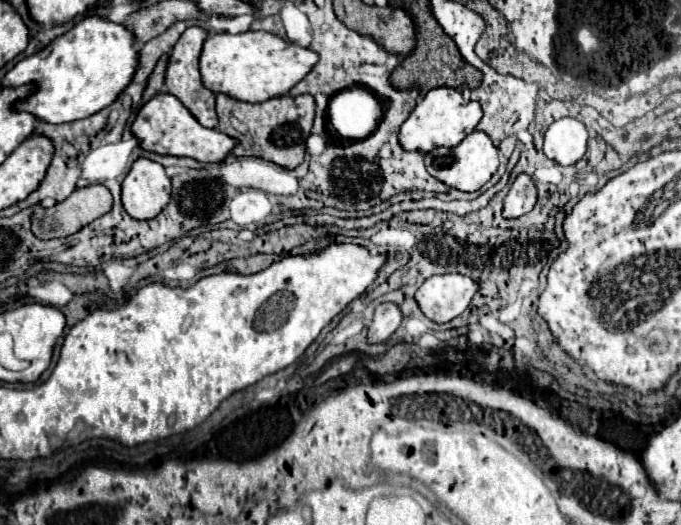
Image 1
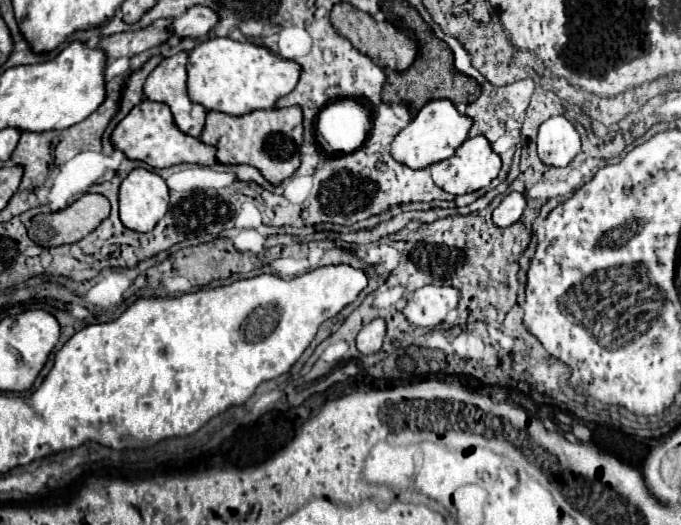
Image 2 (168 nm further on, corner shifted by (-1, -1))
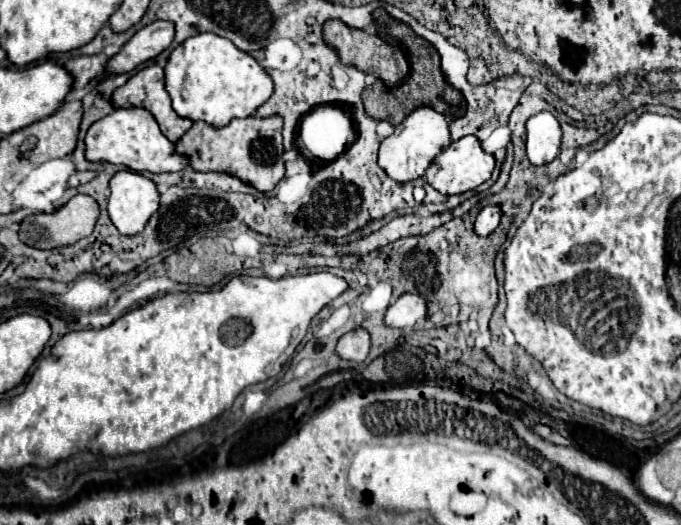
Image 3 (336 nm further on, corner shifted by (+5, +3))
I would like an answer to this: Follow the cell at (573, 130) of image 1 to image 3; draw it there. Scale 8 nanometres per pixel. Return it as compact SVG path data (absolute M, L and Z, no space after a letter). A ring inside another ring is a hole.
M538 112L526 122L526 154L534 166L552 162L558 156L562 130L550 112Z

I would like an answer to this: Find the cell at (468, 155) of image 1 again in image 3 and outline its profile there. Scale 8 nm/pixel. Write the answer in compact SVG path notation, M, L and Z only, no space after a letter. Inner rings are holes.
M464 136L458 142L452 142L442 154L438 154L432 162L432 166L426 170L426 182L436 188L440 194L452 196L452 194L462 194L468 190L474 190L482 182L490 178L494 170L494 156L486 154L478 142L476 136Z

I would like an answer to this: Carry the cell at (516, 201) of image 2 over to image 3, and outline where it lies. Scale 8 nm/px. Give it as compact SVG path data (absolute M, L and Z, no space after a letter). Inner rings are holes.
M486 206L486 208L482 208L478 218L476 218L476 222L474 222L474 232L478 236L492 234L496 230L498 222L500 222L500 216L502 216L500 206Z

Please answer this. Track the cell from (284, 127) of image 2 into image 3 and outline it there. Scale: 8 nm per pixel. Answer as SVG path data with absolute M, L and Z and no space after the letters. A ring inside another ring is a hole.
M234 118L228 126L214 130L206 122L196 122L178 142L176 152L188 158L196 172L226 172L254 186L258 192L270 192L284 176L282 160L282 118Z

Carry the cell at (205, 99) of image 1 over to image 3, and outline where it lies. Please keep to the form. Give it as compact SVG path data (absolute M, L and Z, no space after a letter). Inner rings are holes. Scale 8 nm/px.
M148 66L142 68L140 72L136 72L124 86L116 88L112 94L112 104L116 108L146 108L158 122L162 134L170 140L170 142L178 142L192 126L192 120L188 118L180 118L172 106L170 106L170 98L168 92L164 90L164 70L160 66Z

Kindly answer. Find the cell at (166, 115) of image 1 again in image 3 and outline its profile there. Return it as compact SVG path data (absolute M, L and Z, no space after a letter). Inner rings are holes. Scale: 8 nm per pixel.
M114 108L108 116L94 122L84 138L84 154L88 162L110 162L126 166L134 172L178 172L188 166L188 158L176 154L174 144L160 134L160 128L152 114L144 108Z

